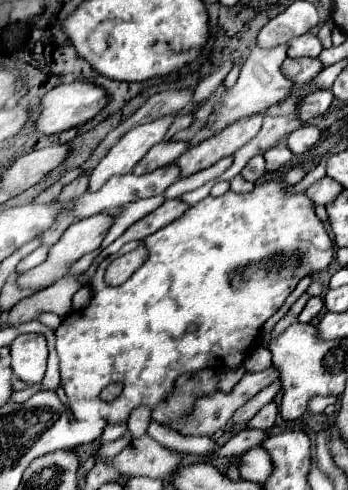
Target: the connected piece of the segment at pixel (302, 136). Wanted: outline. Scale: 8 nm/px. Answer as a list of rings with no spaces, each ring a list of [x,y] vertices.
[[[305,124],[303,128],[299,128],[297,132],[293,132],[287,138],[287,146],[295,156],[299,156],[299,154],[305,154],[307,150],[311,150],[319,142],[319,138],[321,138],[321,132],[315,126]]]

